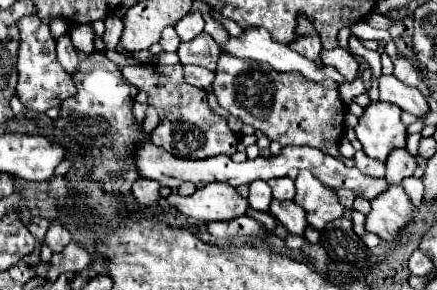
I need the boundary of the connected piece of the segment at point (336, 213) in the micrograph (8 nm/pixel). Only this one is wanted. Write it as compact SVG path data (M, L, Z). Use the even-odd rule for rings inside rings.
M299 172L295 180L295 200L305 212L307 220L313 228L321 230L327 222L341 218L345 208L339 204L339 198L331 188L327 188L319 178L311 176L311 172Z

